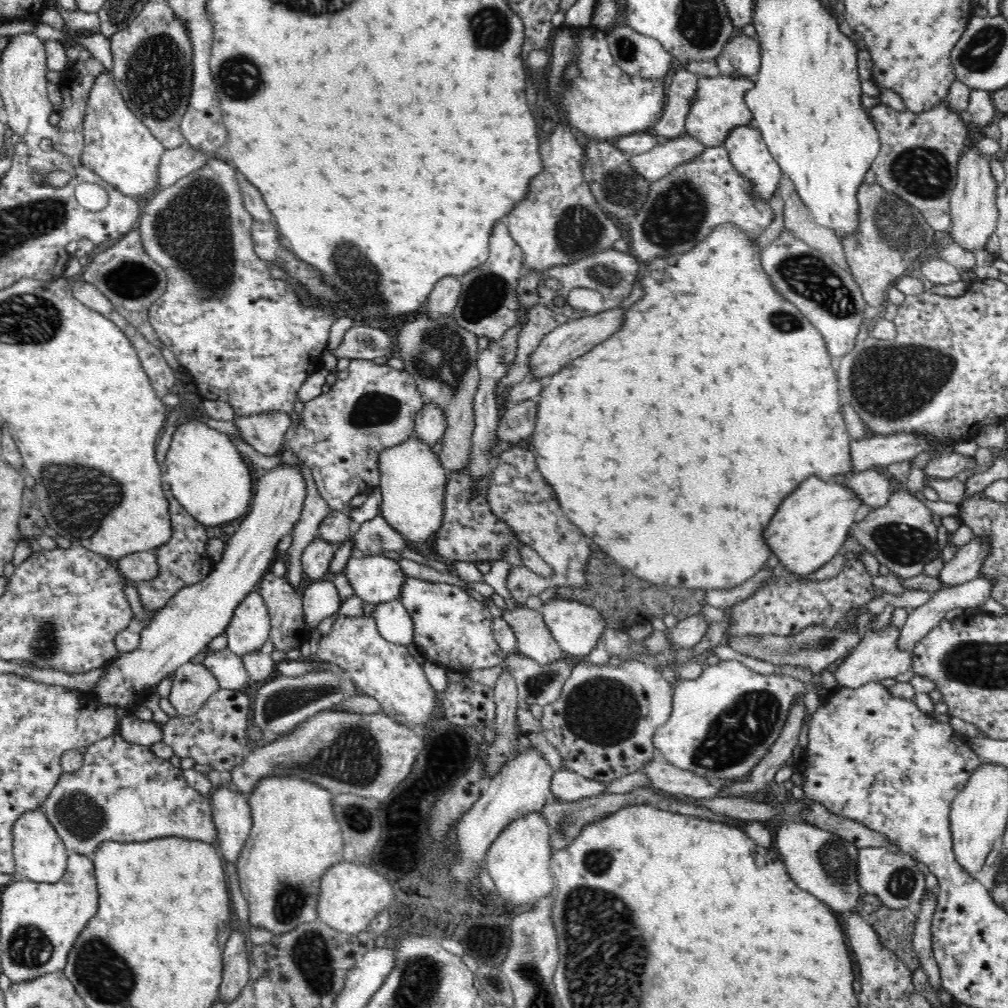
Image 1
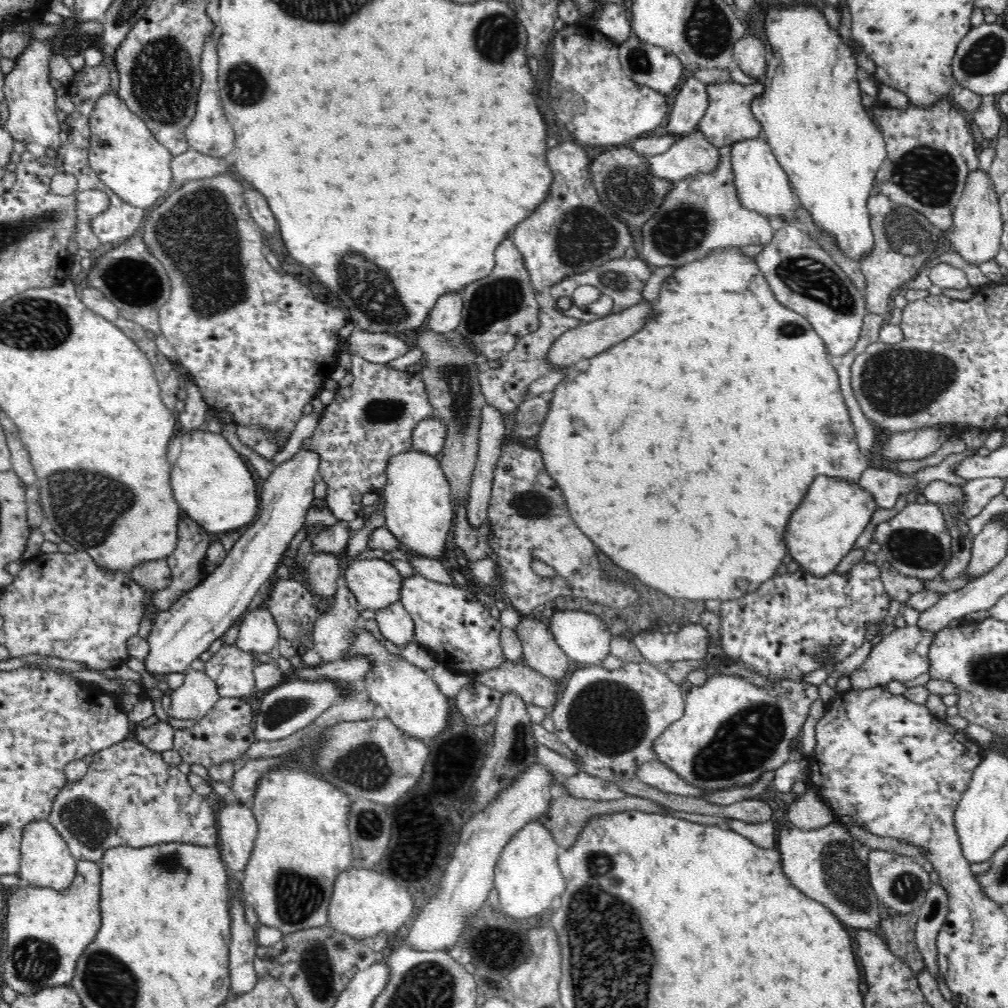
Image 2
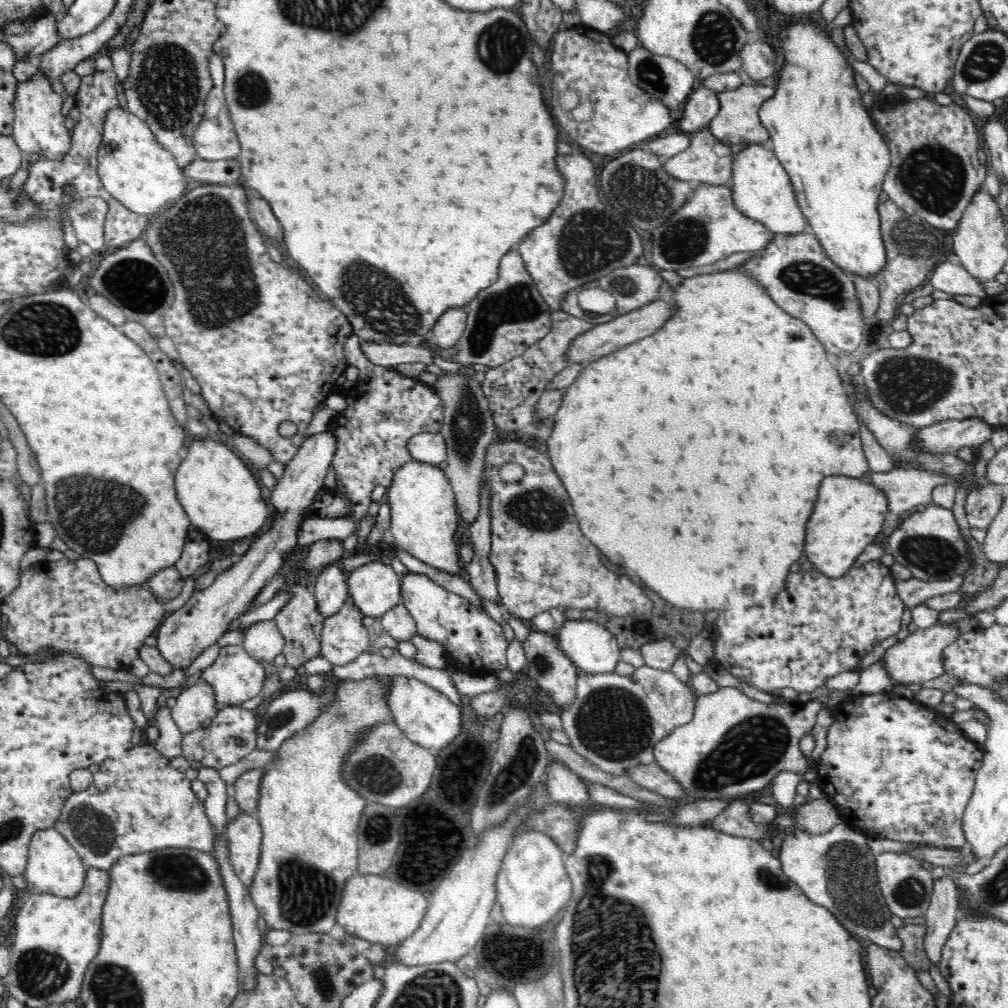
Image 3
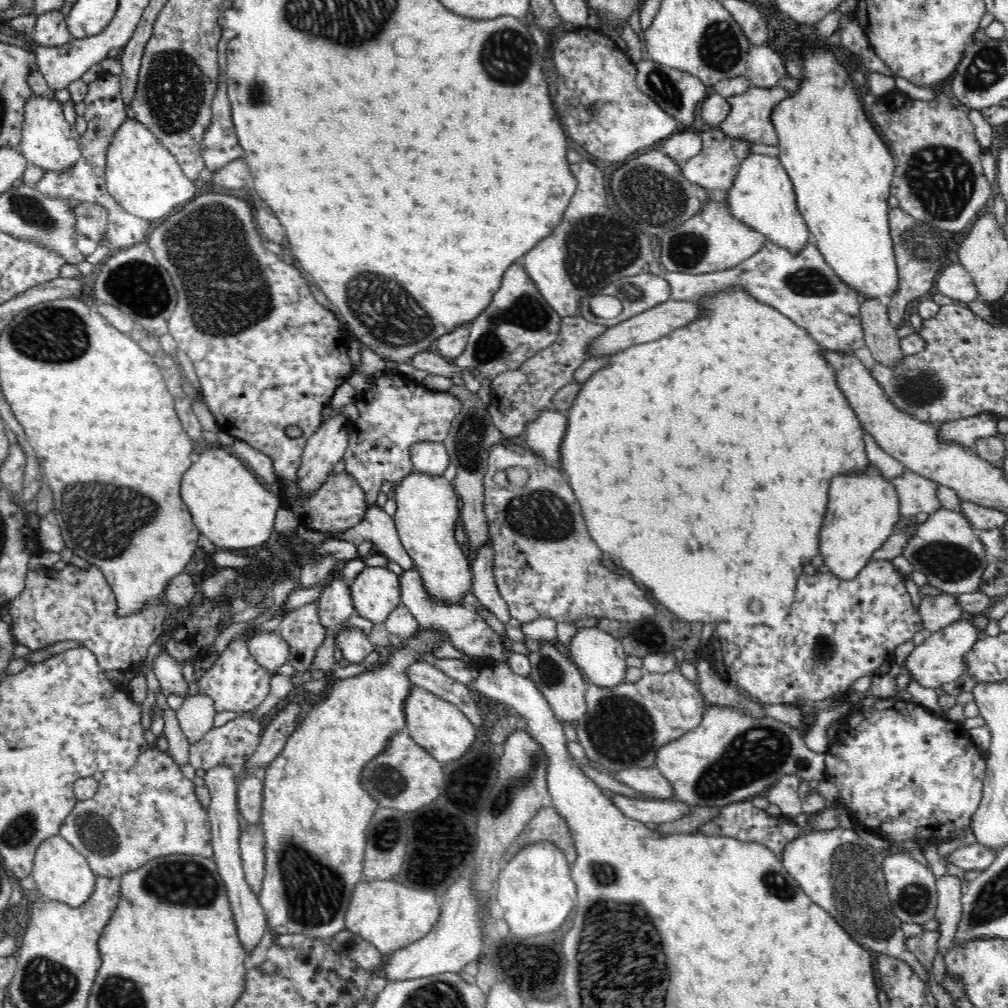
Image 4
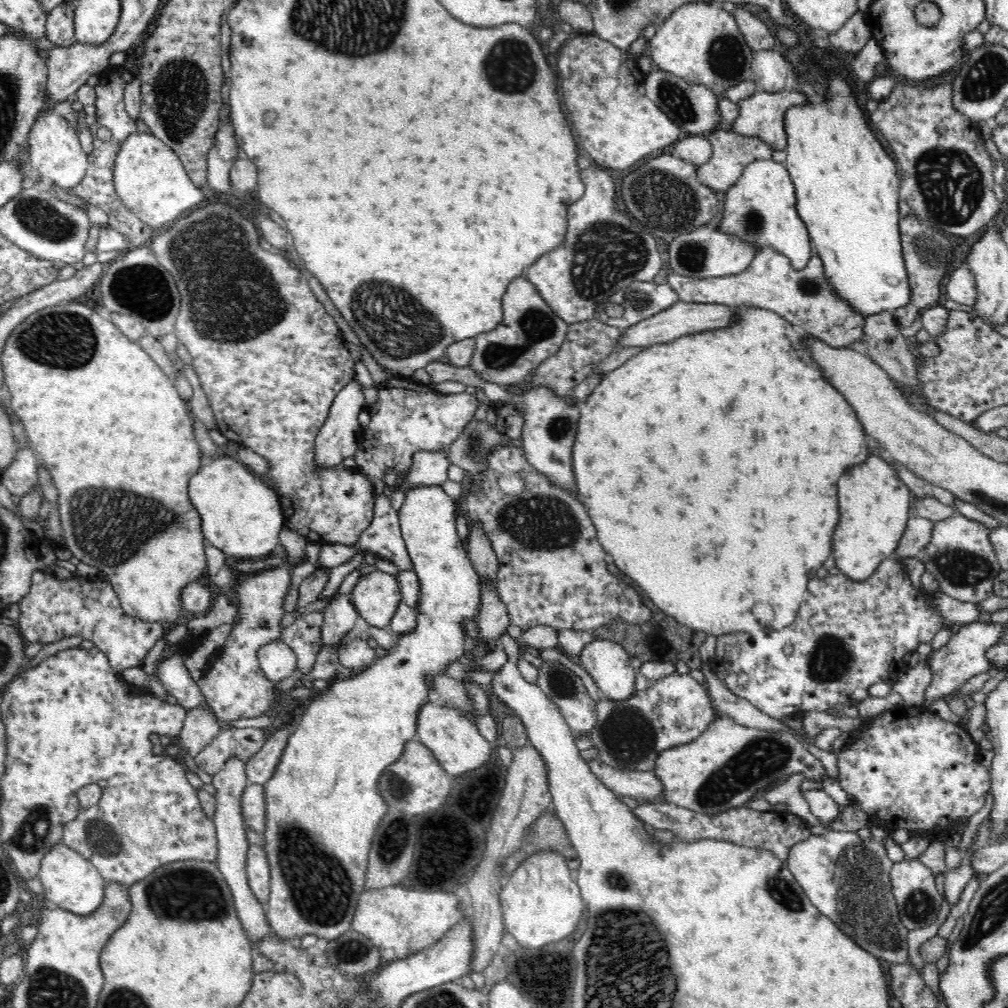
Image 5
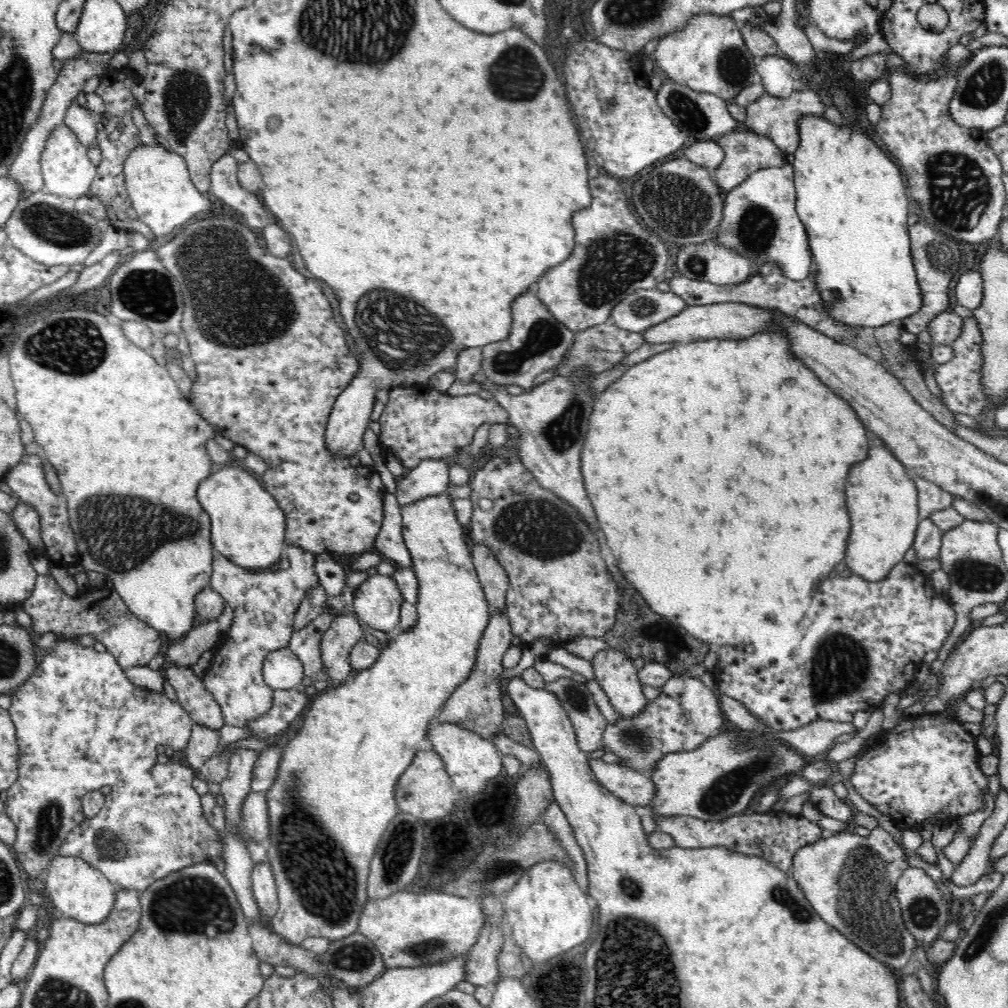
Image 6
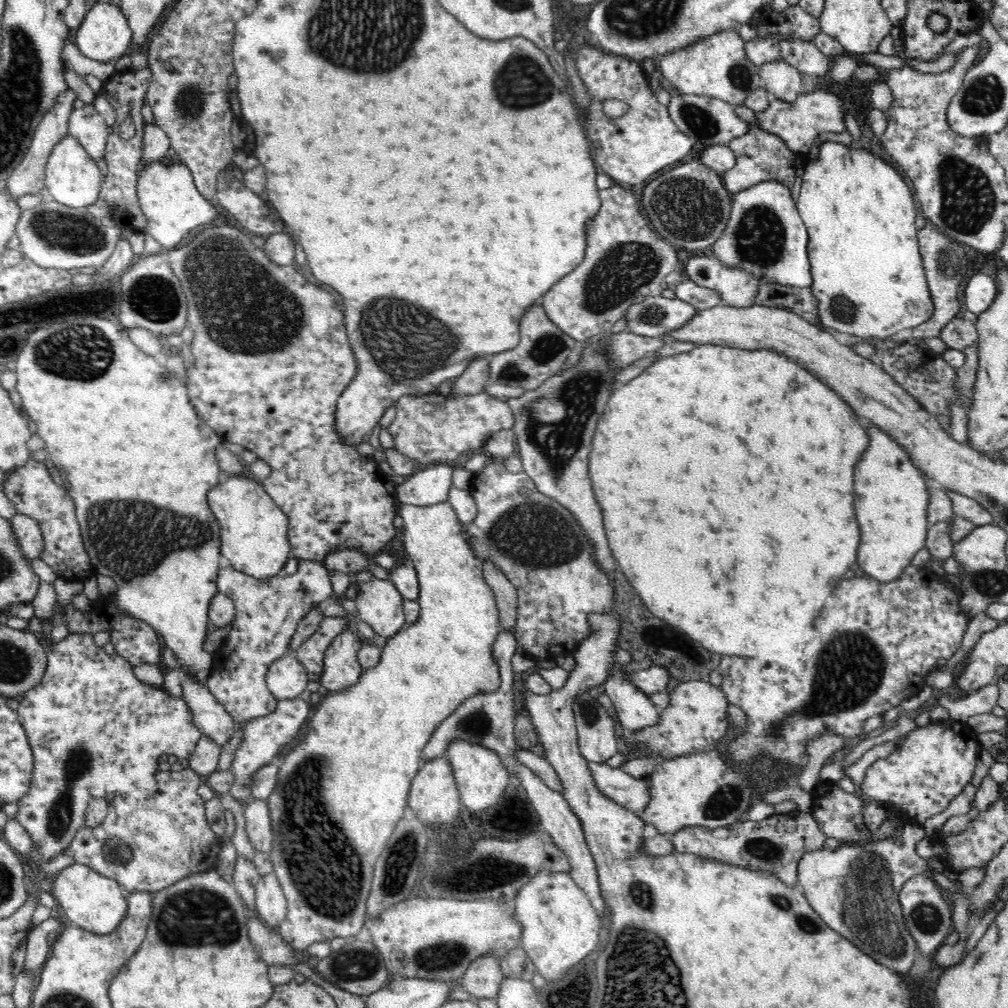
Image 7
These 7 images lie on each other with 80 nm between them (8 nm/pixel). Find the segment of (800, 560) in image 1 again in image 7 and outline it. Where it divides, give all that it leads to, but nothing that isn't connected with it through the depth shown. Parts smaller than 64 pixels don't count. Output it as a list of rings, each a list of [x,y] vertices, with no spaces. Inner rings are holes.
[[[870,424],[869,443],[854,470],[854,511],[860,527],[860,546],[856,563],[863,576],[892,582],[910,566],[916,552],[926,548],[930,501],[924,473],[914,467],[908,451],[878,426]]]

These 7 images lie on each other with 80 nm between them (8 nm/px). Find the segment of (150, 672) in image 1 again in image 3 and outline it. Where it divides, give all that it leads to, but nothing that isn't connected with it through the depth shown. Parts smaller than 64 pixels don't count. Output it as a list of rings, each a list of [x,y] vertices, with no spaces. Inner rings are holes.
[[[320,432],[305,438],[296,456],[284,466],[283,475],[271,490],[268,504],[273,510],[264,530],[252,536],[251,545],[245,555],[232,564],[226,572],[218,574],[212,586],[195,590],[182,608],[170,612],[158,624],[154,634],[158,641],[157,650],[174,669],[186,669],[202,652],[216,644],[228,632],[230,622],[250,609],[262,587],[277,574],[282,566],[284,554],[297,544],[299,524],[307,515],[316,493],[323,488],[324,478],[330,470],[332,456],[336,452],[337,438],[331,432]]]

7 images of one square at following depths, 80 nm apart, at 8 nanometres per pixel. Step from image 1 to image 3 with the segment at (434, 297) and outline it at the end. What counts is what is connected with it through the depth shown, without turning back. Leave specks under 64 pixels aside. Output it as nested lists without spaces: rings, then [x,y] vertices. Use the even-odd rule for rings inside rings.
[[[448,308],[440,316],[440,320],[438,320],[438,324],[432,332],[435,344],[440,348],[454,348],[454,346],[457,346],[460,336],[462,336],[464,328],[466,328],[465,309]]]

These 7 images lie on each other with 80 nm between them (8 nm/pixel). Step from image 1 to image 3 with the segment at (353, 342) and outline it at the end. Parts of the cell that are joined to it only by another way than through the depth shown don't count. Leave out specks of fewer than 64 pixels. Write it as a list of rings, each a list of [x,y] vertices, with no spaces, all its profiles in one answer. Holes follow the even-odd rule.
[[[360,340],[360,349],[373,364],[396,368],[397,364],[417,363],[433,364],[435,354],[426,345],[417,347],[403,344],[376,344],[373,340]]]

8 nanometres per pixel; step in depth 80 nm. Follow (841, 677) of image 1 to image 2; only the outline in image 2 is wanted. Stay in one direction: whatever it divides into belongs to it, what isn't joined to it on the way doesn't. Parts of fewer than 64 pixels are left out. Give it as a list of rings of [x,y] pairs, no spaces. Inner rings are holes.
[[[918,625],[898,627],[890,635],[882,634],[881,642],[876,645],[872,644],[871,653],[863,665],[857,671],[848,674],[853,688],[866,690],[880,685],[886,687],[892,680],[904,683],[918,678],[920,674],[926,674],[928,672],[926,654],[928,654],[930,643],[935,640],[936,636],[937,632],[927,632],[927,630],[920,629]]]

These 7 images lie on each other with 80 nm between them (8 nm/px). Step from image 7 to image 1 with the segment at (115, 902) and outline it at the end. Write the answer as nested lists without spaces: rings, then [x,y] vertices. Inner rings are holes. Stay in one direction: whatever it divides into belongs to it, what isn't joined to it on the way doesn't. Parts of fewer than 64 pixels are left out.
[[[42,807],[23,811],[14,822],[11,836],[16,874],[36,883],[58,883],[63,878],[67,870],[67,858],[70,852],[48,820]]]

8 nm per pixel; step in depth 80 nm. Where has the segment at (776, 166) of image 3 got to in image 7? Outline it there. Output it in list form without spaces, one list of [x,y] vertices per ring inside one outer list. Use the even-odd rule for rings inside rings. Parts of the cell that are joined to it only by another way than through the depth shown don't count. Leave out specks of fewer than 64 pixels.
[[[766,180],[742,192],[732,193],[730,220],[711,250],[722,264],[741,268],[759,282],[811,288],[813,276],[808,241],[806,225],[792,201],[789,188],[777,180]]]

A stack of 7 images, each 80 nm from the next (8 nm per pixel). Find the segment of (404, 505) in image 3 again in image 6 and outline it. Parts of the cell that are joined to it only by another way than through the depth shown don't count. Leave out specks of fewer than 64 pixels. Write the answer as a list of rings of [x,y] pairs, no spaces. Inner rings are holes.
[[[447,494],[436,497],[429,497],[401,508],[402,514],[402,534],[405,545],[411,554],[412,569],[416,573],[419,582],[419,593],[417,598],[417,621],[414,626],[403,630],[396,638],[389,640],[386,645],[380,646],[378,660],[373,666],[366,670],[358,671],[354,678],[343,684],[329,686],[326,690],[320,692],[315,700],[310,704],[310,709],[306,712],[302,728],[294,738],[289,739],[287,745],[283,748],[282,756],[279,762],[276,778],[272,786],[266,790],[266,802],[268,807],[269,820],[269,839],[267,841],[268,861],[271,867],[276,887],[278,891],[278,913],[272,918],[272,930],[283,936],[290,944],[300,945],[306,938],[320,937],[327,938],[329,941],[336,941],[350,934],[357,932],[360,916],[367,904],[366,880],[368,880],[368,866],[370,860],[378,848],[378,842],[382,834],[386,832],[390,818],[396,814],[396,799],[394,799],[394,790],[398,784],[398,778],[406,772],[410,766],[414,754],[427,745],[426,730],[428,726],[436,719],[436,714],[444,708],[448,698],[456,692],[458,686],[466,681],[470,676],[474,664],[476,664],[476,651],[479,643],[486,630],[486,624],[490,620],[490,610],[486,593],[479,581],[470,548],[464,539],[464,528],[458,522],[457,516]],[[392,808],[392,810],[390,810]],[[380,812],[384,812],[384,820],[380,820]],[[336,840],[336,842],[334,842]]]

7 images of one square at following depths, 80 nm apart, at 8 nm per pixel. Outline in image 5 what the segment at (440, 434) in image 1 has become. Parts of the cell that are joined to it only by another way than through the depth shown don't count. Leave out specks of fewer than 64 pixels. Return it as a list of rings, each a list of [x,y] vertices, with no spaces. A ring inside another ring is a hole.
[[[418,450],[412,458],[412,466],[406,475],[393,488],[391,506],[394,511],[400,511],[405,504],[406,492],[414,486],[442,486],[448,480],[448,466],[451,461],[446,452],[428,452]]]

